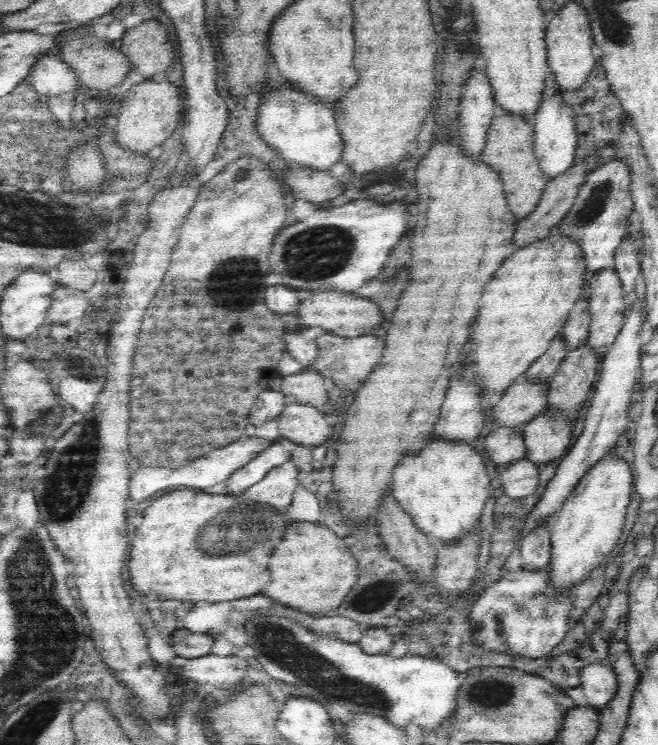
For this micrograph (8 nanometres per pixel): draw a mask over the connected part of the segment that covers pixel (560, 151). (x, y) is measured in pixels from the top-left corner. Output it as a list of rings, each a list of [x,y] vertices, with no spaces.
[[[555,85],[556,92],[551,97],[541,96],[538,110],[532,120],[534,130],[534,155],[539,168],[546,178],[553,179],[568,171],[573,165],[578,147],[578,136],[574,124],[574,111],[566,101],[567,94]]]

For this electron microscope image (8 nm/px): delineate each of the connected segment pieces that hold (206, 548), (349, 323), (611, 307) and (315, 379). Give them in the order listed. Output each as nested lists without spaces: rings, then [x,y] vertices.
[[[193,489],[174,490],[155,497],[141,517],[144,522],[136,528],[126,560],[130,584],[144,596],[154,595],[161,600],[186,604],[236,600],[261,592],[260,588],[270,576],[267,564],[274,544],[281,541],[285,526],[291,522],[265,504],[244,500],[243,495],[213,495]]]
[[[324,292],[314,294],[312,298],[302,298],[304,302],[298,306],[295,315],[302,328],[316,328],[324,333],[340,335],[342,338],[356,338],[357,335],[383,334],[387,324],[380,307],[367,298],[344,294],[344,292]]]
[[[614,266],[591,274],[589,313],[591,323],[587,343],[594,354],[603,361],[625,321],[623,290]]]
[[[304,370],[281,378],[281,393],[291,397],[294,403],[314,406],[320,410],[328,402],[327,390],[322,375],[316,370]]]

